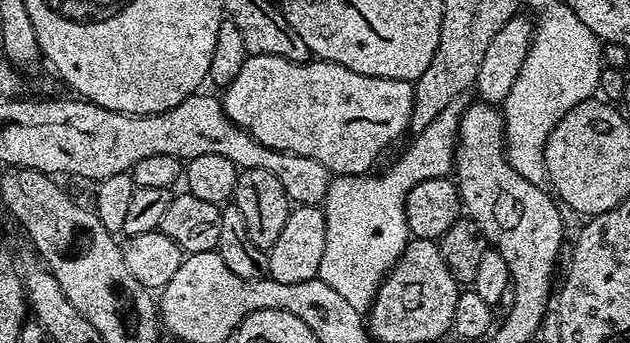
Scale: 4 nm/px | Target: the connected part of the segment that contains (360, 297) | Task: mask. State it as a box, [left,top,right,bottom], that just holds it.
[320,100,466,312]

